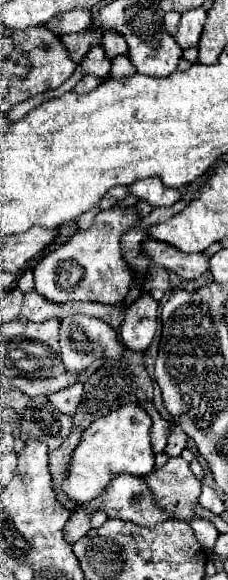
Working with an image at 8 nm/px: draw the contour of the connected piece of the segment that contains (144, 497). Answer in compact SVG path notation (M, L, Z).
M117 474L109 482L107 490L101 496L97 496L97 498L81 504L81 506L85 506L85 512L87 514L93 514L93 512L103 510L103 512L107 512L109 518L119 518L119 520L125 520L125 522L135 522L135 524L147 526L147 528L155 528L161 522L175 520L175 516L171 512L167 512L161 506L157 506L157 502L153 500L153 494L151 494L145 478L133 476L133 474Z

